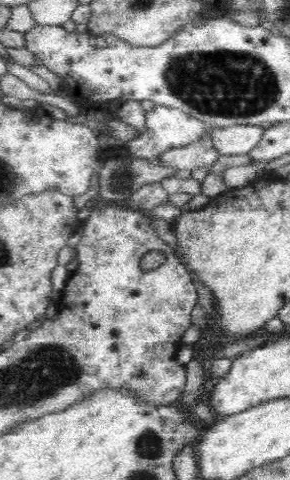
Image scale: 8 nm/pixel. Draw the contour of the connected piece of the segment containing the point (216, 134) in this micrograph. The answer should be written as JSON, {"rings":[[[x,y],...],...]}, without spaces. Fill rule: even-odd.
{"rings":[[[233,125],[215,129],[212,135],[214,157],[247,156],[261,139],[263,130],[255,125]]]}

